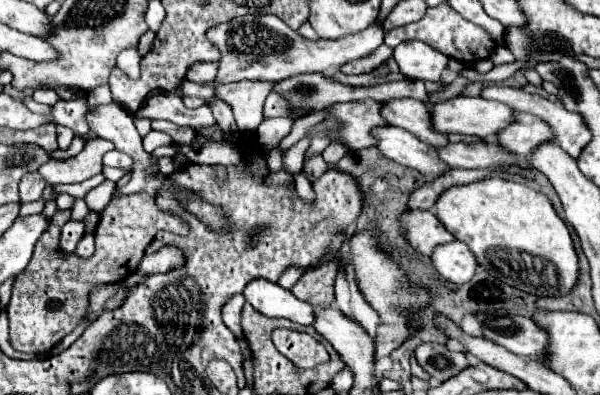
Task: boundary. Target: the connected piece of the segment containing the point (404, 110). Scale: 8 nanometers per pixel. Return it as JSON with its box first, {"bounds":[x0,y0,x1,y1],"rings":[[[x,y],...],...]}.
{"bounds":[380,100,448,146],"rings":[[[386,100],[380,108],[382,118],[390,126],[404,128],[418,136],[418,140],[432,144],[432,146],[444,146],[448,140],[446,136],[438,134],[430,126],[430,110],[424,102],[418,100]]]}

